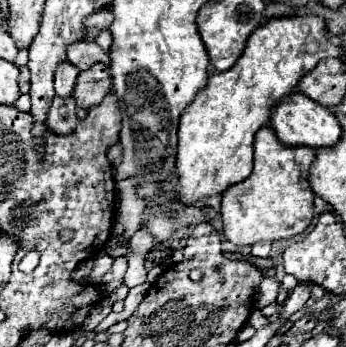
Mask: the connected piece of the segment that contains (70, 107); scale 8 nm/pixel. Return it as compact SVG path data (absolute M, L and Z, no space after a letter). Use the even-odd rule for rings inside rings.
M56 97L50 113L48 113L48 127L56 135L70 135L78 125L76 115L76 101L72 97Z

